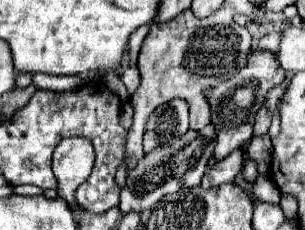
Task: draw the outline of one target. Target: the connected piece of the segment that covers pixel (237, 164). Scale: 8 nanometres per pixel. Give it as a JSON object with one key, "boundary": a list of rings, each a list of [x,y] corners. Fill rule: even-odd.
{"boundary":[[[236,150],[232,152],[230,156],[226,156],[224,160],[218,160],[214,162],[212,168],[206,170],[206,174],[202,176],[202,182],[200,182],[200,188],[202,190],[210,190],[214,186],[220,186],[224,182],[232,182],[234,176],[240,172],[242,168],[242,154],[244,150]]]}

